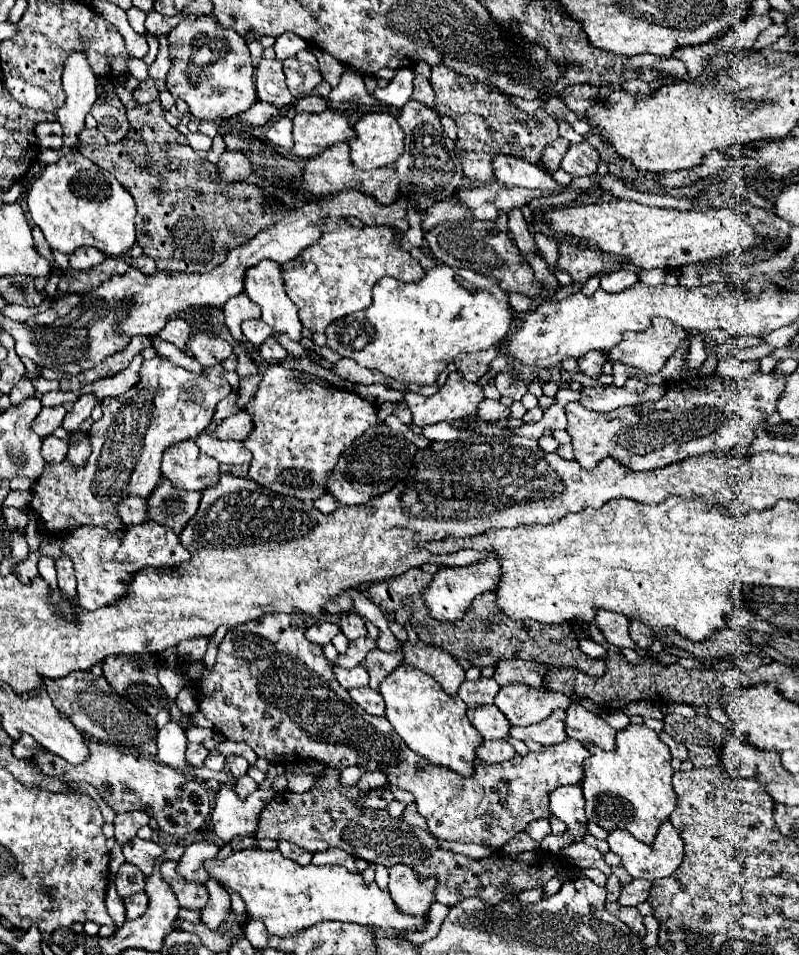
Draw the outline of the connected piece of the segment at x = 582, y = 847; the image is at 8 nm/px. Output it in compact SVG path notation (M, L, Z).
M574 843L574 845L566 847L566 849L562 849L560 855L562 855L566 861L570 861L572 865L580 867L580 869L596 867L596 869L600 869L606 877L610 877L610 873L612 873L610 865L604 861L604 855L602 855L598 849L586 845L586 843Z

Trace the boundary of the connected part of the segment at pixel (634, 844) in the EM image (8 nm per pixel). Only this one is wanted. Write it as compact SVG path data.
M666 821L656 839L654 839L654 845L644 845L640 843L638 839L634 839L634 835L630 835L628 831L624 829L618 829L618 831L612 831L608 833L608 845L610 845L610 851L614 851L618 857L620 857L620 863L622 867L628 871L630 877L634 879L646 879L646 881L656 881L656 879L664 879L664 877L670 877L682 863L682 857L684 857L684 841L682 837L678 835L678 831L672 827L670 821Z

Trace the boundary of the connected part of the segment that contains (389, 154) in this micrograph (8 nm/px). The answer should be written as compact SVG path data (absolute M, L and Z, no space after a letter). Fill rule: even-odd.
M368 111L354 127L356 141L348 143L354 167L370 171L386 167L402 155L404 135L392 113Z

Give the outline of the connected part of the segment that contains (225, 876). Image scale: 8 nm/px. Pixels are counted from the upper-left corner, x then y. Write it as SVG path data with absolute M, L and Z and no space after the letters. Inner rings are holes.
M242 849L228 859L210 859L206 869L210 877L222 881L228 891L240 893L246 903L246 913L264 921L268 933L278 937L298 933L322 921L346 921L396 931L424 931L428 925L428 913L410 915L400 911L392 901L390 891L382 891L376 883L366 883L360 873L350 873L336 865L302 867L296 861L286 859L278 849Z

